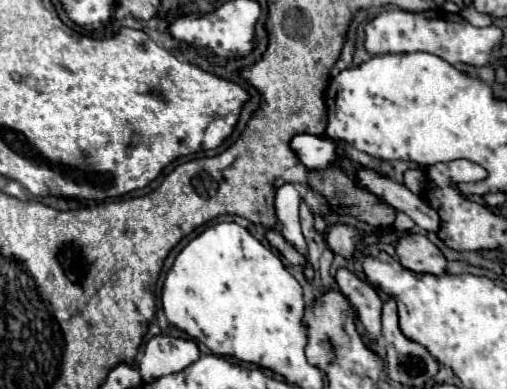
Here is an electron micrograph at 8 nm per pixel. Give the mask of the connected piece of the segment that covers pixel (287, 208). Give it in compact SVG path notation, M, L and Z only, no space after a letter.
M285 184L277 190L275 208L281 224L281 234L289 244L293 244L301 254L305 254L307 248L299 226L299 204L301 204L301 196L293 184Z

